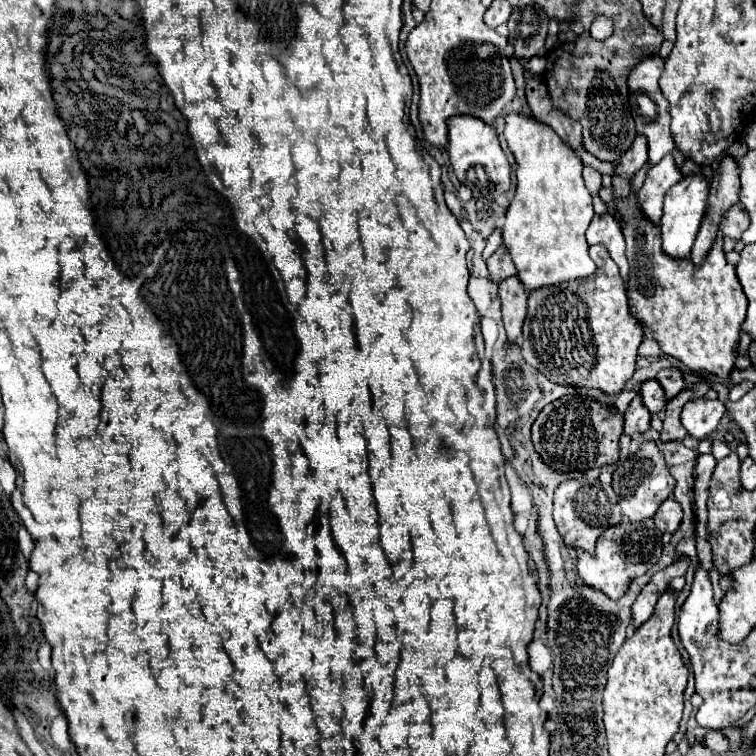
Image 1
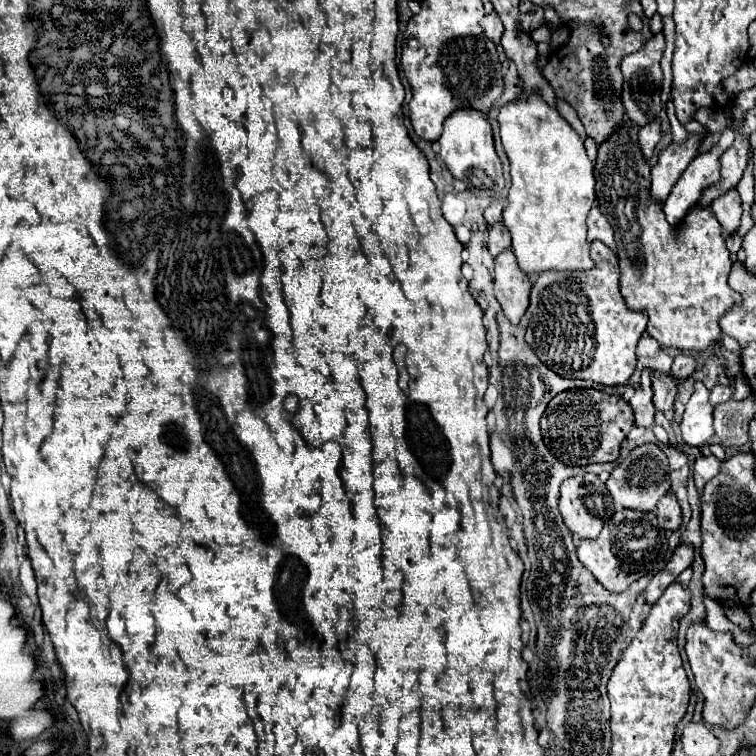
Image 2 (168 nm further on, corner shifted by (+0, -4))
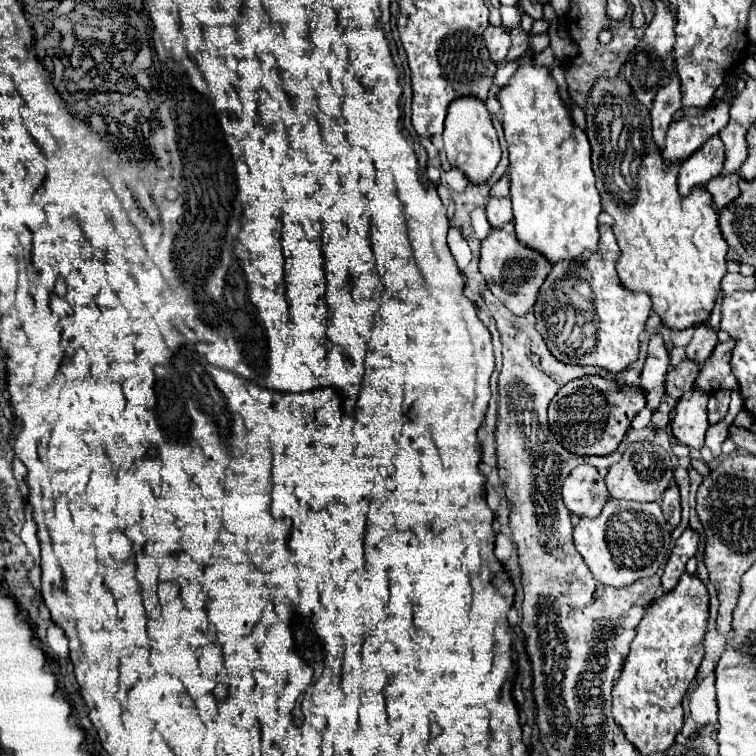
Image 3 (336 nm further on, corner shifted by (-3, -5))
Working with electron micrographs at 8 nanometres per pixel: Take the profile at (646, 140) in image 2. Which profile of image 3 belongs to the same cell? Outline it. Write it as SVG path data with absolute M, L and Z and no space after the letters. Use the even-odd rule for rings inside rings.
M673 74L671 82L659 90L653 108L651 108L651 120L653 120L653 140L659 144L659 150L663 150L665 132L671 124L673 114L681 108L681 90L679 90L679 76Z

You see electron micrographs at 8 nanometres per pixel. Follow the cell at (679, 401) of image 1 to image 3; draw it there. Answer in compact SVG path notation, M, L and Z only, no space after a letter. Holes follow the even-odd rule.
M733 340L715 346L713 354L699 368L699 374L697 374L697 380L695 380L697 390L699 388L711 388L711 392L721 390L721 388L739 390L737 378L731 372L731 366L729 366L731 350L733 350Z

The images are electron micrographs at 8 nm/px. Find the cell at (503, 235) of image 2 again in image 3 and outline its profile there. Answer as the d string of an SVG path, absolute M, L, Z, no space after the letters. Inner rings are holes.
M489 198L487 200L487 220L489 220L491 228L495 228L495 230L499 230L499 226L513 222L511 200L509 198Z

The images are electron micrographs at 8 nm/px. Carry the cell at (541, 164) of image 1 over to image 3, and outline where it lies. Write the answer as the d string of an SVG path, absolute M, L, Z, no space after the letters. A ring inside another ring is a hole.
M531 56L519 58L519 70L511 76L507 86L499 92L503 108L503 128L509 146L509 180L515 232L523 246L539 250L551 264L561 260L573 260L583 252L597 250L597 216L601 212L601 196L595 188L595 174L591 168L591 146L587 134L571 120L569 110L563 106L557 84L549 74L549 68L533 66Z

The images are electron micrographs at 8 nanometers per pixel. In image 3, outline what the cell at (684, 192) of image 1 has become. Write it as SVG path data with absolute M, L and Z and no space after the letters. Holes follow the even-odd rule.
M719 136L709 138L699 152L687 158L685 164L679 168L679 194L687 196L693 188L703 188L711 178L717 178L723 170L725 154L723 142Z

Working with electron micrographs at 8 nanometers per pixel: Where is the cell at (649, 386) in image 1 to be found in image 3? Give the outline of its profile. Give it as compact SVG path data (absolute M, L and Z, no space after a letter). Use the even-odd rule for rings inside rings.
M683 360L673 372L667 372L667 378L665 378L665 394L671 400L679 402L679 398L683 398L689 392L693 392L693 384L695 384L697 372L699 372L699 364L697 362Z

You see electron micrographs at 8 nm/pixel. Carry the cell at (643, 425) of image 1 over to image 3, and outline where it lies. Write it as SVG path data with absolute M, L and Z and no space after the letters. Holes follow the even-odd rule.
M655 334L649 340L649 354L647 354L645 368L641 372L641 384L639 384L639 388L645 394L647 408L651 408L653 412L659 408L661 398L665 394L663 378L665 378L667 366L669 366L669 354L663 346L663 338L659 334Z

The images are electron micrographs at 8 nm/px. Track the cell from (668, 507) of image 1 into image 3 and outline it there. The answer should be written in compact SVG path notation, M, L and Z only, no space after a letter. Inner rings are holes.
M671 484L663 498L661 498L661 508L663 508L663 514L665 514L665 520L671 524L671 526L677 526L679 520L681 520L681 506L679 506L679 488L675 484Z

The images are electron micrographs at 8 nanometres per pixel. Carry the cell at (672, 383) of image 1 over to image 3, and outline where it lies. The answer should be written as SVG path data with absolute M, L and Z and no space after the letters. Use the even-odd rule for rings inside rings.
M709 324L697 326L697 330L687 346L687 360L703 364L711 356L715 344L717 344L717 332L711 330Z

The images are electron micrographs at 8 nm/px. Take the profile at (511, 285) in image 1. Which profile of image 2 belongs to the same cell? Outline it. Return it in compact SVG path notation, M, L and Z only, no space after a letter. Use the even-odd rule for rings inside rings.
M510 249L500 253L494 259L494 295L512 323L518 323L528 309L530 289L532 281L518 267L514 253Z

